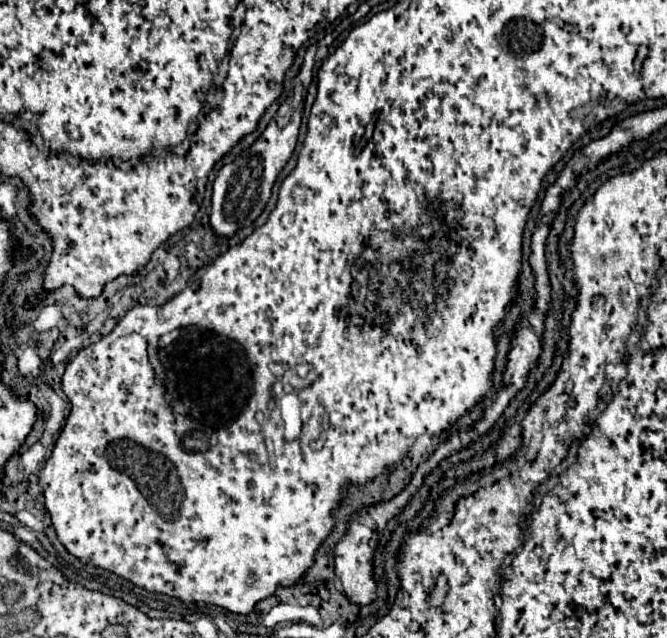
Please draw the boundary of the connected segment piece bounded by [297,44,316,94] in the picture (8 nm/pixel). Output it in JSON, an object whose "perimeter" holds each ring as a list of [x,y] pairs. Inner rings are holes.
{"perimeter":[[[316,44],[308,47],[304,57],[304,62],[297,76],[297,78],[302,82],[304,89],[306,90],[305,94],[307,93],[307,89],[312,82],[312,70],[315,64],[315,51]]]}

